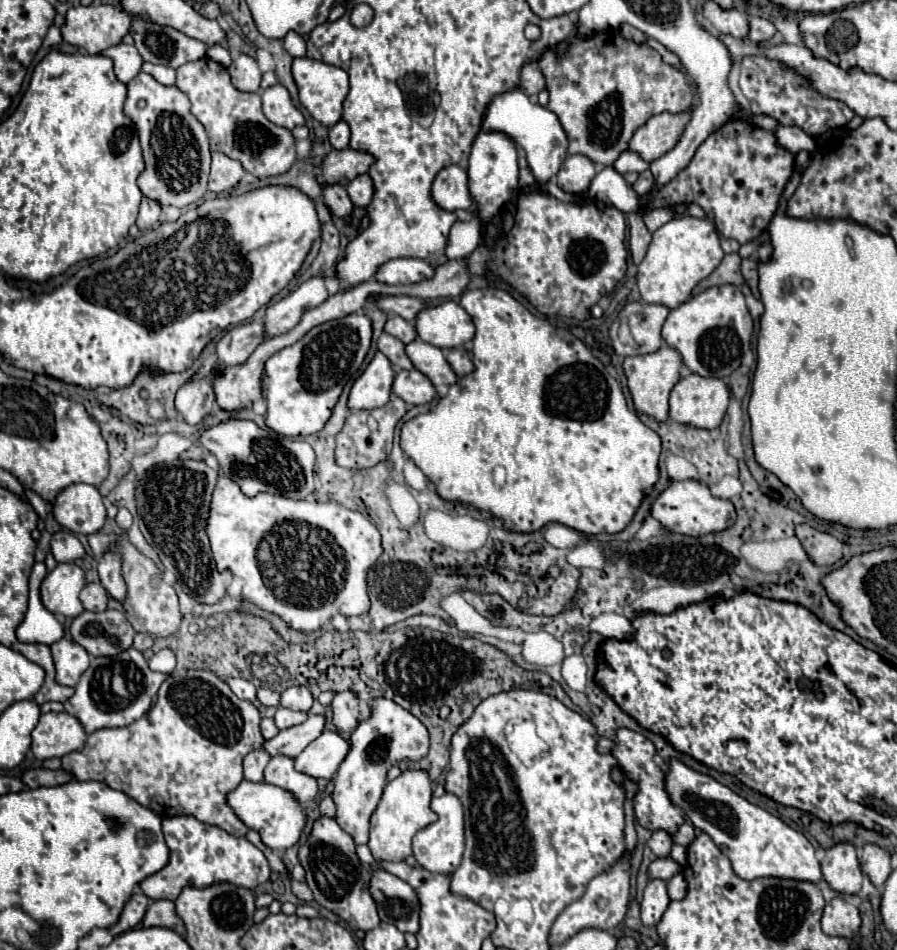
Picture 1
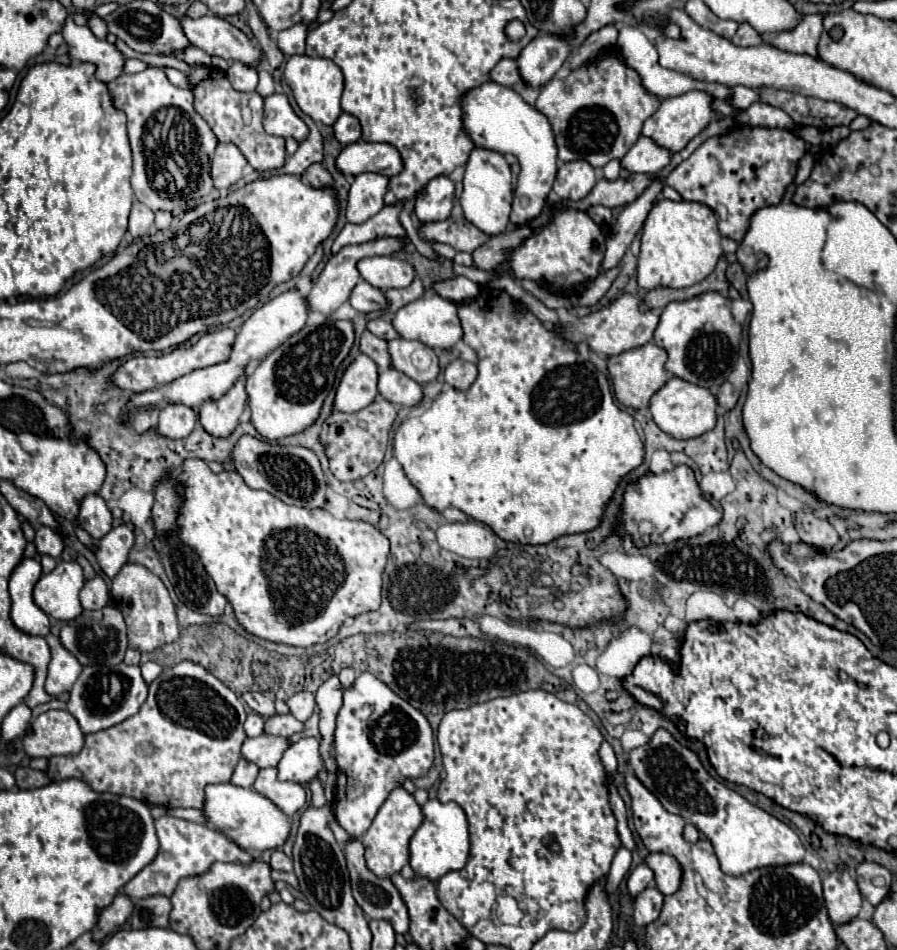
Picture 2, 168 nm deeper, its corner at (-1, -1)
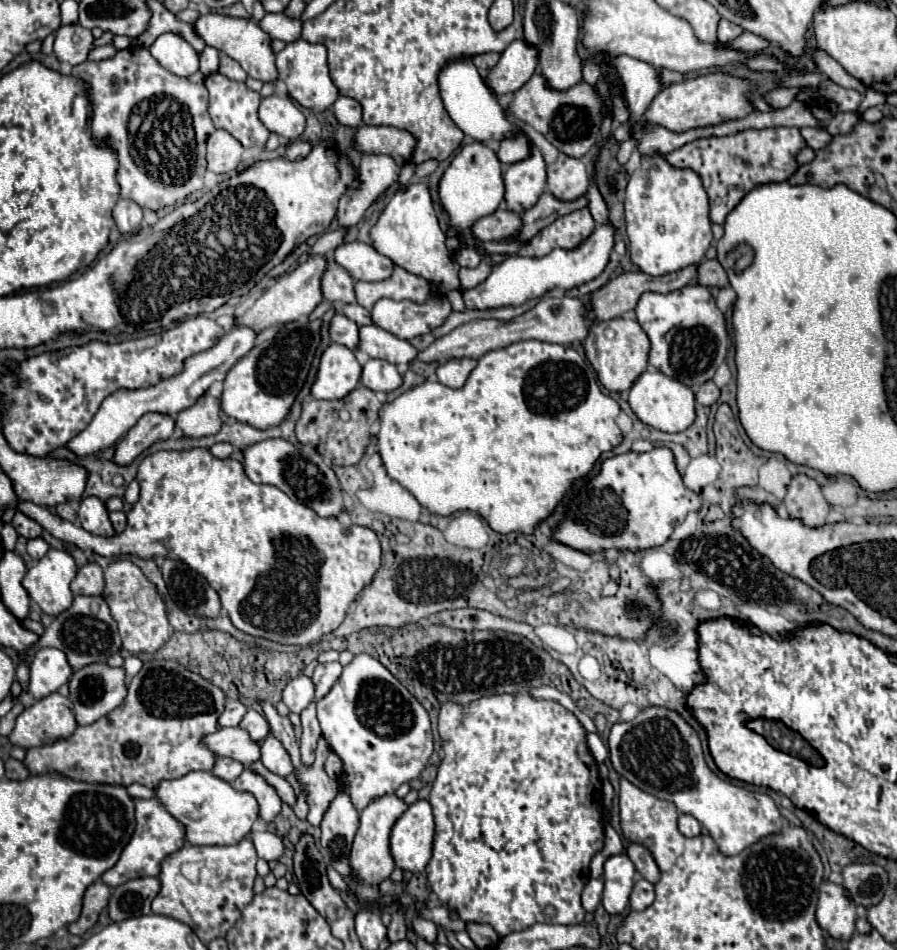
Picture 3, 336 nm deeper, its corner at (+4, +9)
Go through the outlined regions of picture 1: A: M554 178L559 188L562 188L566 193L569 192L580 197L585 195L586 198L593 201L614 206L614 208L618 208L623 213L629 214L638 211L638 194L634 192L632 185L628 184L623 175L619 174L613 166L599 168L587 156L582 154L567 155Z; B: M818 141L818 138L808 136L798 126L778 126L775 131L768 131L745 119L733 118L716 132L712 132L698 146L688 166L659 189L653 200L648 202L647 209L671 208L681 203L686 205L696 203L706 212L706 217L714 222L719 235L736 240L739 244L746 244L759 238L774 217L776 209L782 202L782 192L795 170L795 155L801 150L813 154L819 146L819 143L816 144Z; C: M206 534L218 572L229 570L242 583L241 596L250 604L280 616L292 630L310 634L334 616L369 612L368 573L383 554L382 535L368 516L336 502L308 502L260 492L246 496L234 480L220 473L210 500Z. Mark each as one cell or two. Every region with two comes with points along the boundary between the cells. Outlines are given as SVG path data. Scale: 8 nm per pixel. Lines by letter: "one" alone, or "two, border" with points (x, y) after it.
A: two, border (600, 168), (591, 179), (585, 194)
B: two, border (774, 131), (773, 134), (776, 140), (794, 155)
C: one

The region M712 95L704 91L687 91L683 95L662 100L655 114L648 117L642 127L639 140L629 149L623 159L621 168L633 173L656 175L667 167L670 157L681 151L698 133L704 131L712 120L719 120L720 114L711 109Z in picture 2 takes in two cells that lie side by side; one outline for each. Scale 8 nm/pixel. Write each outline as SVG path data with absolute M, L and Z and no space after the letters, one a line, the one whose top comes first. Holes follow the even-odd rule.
M687 91L683 95L662 100L655 114L648 117L642 127L641 136L654 141L659 148L664 148L672 156L681 151L698 133L704 131L712 120L719 120L720 114L711 109L712 95L704 91Z
M640 136L635 145L623 156L623 159L620 159L620 164L621 168L627 169L631 174L656 175L668 166L670 157L670 153L655 145L652 139Z

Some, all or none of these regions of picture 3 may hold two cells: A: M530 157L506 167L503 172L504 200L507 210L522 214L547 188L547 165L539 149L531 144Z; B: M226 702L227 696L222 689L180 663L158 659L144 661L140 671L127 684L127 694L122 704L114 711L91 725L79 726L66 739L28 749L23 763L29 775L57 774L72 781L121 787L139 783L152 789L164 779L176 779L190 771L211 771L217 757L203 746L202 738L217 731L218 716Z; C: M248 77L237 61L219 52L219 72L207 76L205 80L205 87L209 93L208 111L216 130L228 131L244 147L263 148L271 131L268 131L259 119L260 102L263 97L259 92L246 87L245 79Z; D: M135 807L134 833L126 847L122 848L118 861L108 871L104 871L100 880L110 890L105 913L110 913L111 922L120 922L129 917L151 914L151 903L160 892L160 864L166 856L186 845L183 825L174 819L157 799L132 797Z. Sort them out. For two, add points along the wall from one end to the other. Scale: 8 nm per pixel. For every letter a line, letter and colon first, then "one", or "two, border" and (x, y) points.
A: one
B: one
C: two, border (218, 72), (232, 80), (244, 82)
D: two, border (158, 877), (153, 875), (137, 876), (109, 888)

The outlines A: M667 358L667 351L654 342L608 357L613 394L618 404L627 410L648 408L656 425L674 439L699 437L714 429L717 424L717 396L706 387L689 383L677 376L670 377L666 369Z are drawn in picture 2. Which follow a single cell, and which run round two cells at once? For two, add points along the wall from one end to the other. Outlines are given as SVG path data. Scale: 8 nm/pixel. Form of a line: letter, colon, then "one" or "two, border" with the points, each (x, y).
A: two, border (669, 376), (666, 383), (650, 399), (648, 407)

